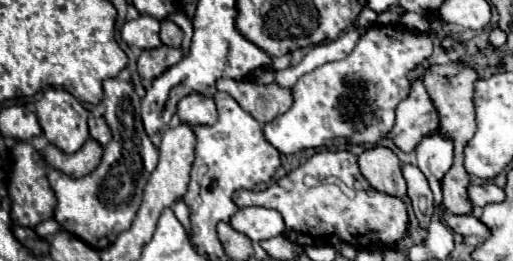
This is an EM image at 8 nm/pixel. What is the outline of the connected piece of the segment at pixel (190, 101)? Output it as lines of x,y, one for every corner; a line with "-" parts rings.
189,94
179,100
177,116
183,124
191,128
209,126
217,122
217,108
213,98
207,98
203,94

